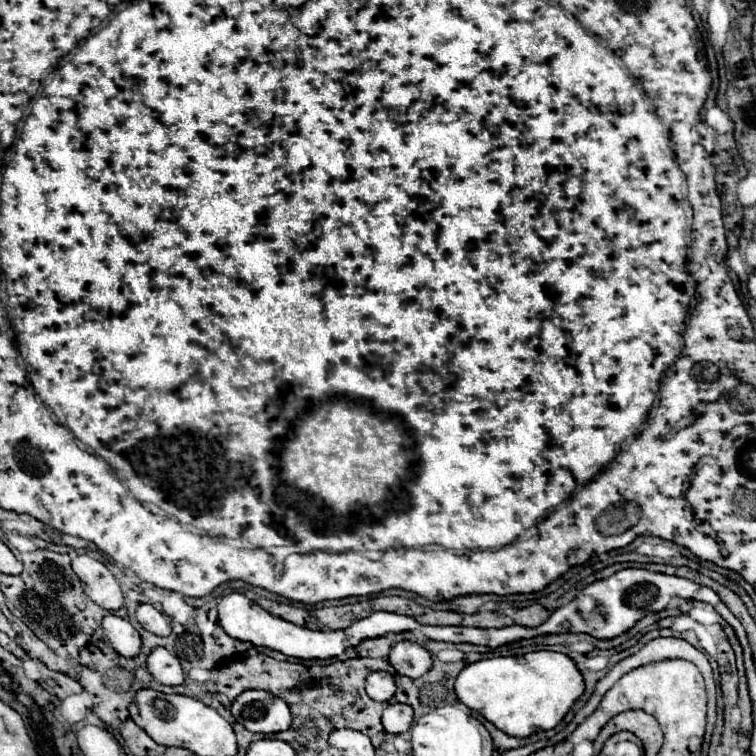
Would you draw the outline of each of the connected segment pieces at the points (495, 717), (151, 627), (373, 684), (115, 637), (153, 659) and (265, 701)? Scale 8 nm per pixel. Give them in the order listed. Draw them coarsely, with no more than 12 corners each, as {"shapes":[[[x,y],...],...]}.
{"shapes":[[[532,651],[466,665],[458,699],[500,731],[554,729],[576,663]],[[140,605],[136,619],[154,635],[172,633],[168,619],[152,605]],[[386,671],[366,677],[366,693],[374,701],[390,701],[394,677]],[[106,615],[102,629],[122,657],[136,657],[142,641],[128,619]],[[164,647],[148,655],[148,671],[162,685],[180,685],[180,661]],[[256,689],[234,699],[248,731],[286,731],[292,713],[280,697]]]}

